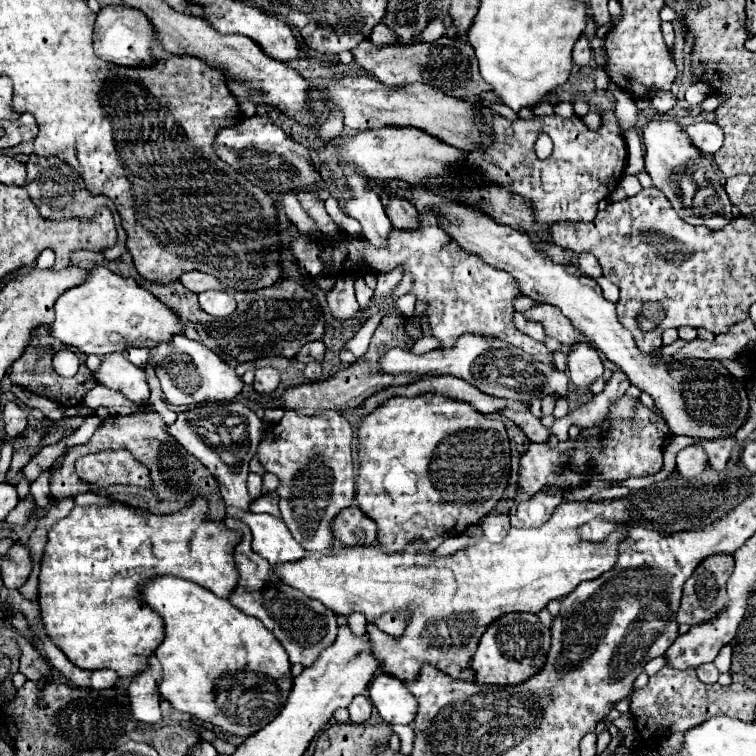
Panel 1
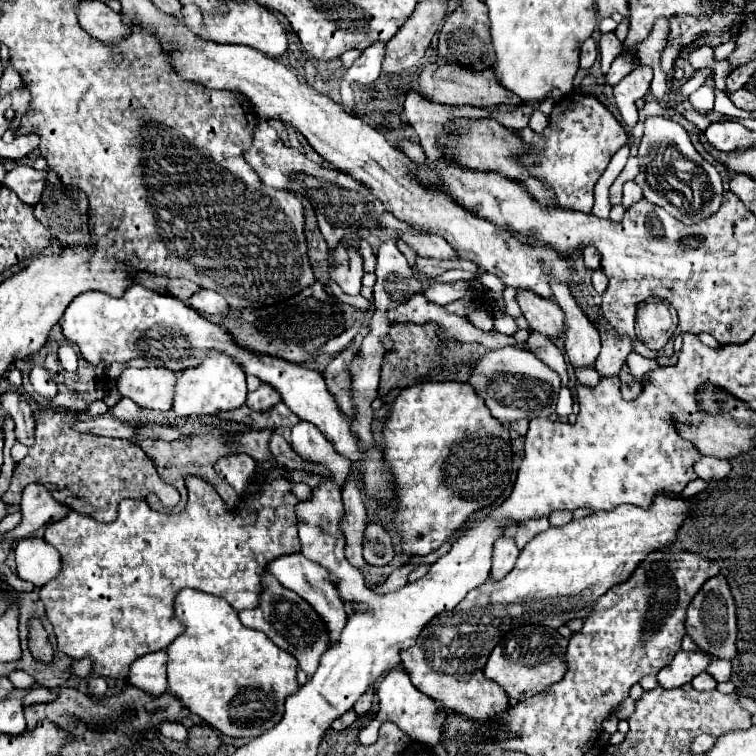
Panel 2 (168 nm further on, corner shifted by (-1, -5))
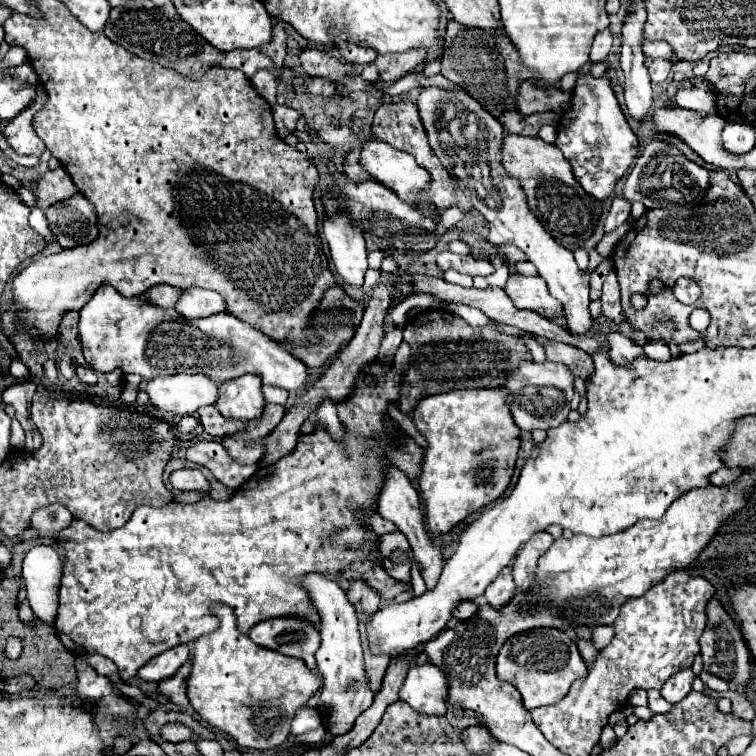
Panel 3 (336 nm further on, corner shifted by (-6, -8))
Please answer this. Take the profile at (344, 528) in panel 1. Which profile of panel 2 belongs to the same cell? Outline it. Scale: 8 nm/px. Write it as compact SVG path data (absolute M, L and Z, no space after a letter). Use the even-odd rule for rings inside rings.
M369 523L363 535L363 557L369 565L387 565L393 559L393 541L389 533L377 525Z

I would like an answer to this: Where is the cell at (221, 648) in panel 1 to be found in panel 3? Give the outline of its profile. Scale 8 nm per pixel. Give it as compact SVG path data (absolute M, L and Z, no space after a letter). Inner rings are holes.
M214 604L214 614L220 618L220 628L214 634L206 634L190 644L192 674L188 678L188 700L204 722L230 734L240 746L252 750L276 748L286 742L296 710L314 696L314 692L322 686L322 678L298 658L282 656L278 652L274 654L268 648L258 648L248 636L238 632L234 614L228 606Z

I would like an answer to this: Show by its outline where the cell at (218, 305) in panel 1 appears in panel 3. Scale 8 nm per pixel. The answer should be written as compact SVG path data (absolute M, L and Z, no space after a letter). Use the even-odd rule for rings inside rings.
M186 288L182 292L182 296L178 298L176 306L178 312L182 312L184 318L194 320L194 318L206 318L206 316L214 316L220 312L226 312L224 300L218 292L214 290L204 290L204 288Z

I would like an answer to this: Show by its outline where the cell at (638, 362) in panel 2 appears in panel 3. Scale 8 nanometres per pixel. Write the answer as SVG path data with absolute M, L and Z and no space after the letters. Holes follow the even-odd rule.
M648 341L643 346L643 352L651 359L663 358L663 361L666 361L672 357L668 345L661 341Z

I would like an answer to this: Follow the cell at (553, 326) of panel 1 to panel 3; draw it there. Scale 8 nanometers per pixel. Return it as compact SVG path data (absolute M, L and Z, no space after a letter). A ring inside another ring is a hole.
M510 266L510 278L504 290L518 308L534 310L548 320L562 318L562 304L550 296L548 286L540 276L522 276Z

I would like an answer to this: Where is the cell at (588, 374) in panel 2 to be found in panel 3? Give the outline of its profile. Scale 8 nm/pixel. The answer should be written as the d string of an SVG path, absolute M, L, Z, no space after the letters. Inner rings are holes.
M550 342L546 346L546 354L548 354L550 362L566 364L574 372L574 376L578 376L578 378L588 380L592 376L592 372L594 372L592 356L582 352L582 350L578 350L576 346L562 344L562 342Z

